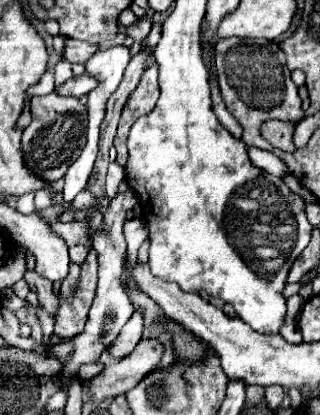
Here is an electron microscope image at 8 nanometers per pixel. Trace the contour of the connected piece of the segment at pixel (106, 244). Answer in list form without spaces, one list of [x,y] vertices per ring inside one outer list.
[[[132,190],[118,194],[114,200],[110,200],[110,206],[104,212],[104,222],[106,230],[94,238],[94,248],[98,250],[98,260],[100,260],[100,270],[98,270],[98,292],[90,308],[90,316],[86,322],[86,330],[72,340],[50,344],[48,354],[56,360],[62,362],[62,374],[56,378],[56,382],[62,386],[62,390],[68,390],[70,380],[80,380],[76,376],[76,370],[82,364],[94,364],[100,360],[102,352],[112,344],[112,340],[118,336],[120,328],[130,320],[134,308],[132,302],[128,300],[124,288],[122,288],[122,264],[124,264],[124,254],[126,254],[126,240],[122,234],[122,224],[126,220],[126,210],[132,210],[134,204],[138,202],[136,194]]]

